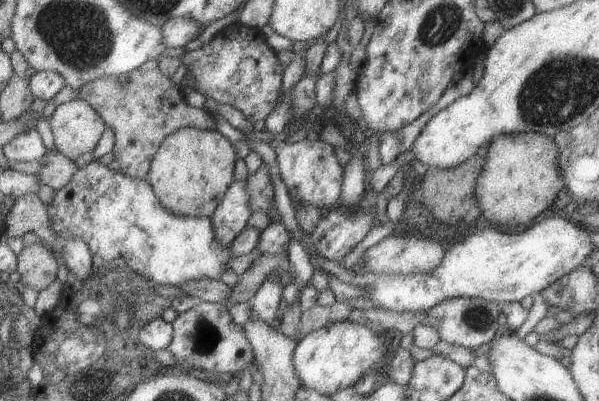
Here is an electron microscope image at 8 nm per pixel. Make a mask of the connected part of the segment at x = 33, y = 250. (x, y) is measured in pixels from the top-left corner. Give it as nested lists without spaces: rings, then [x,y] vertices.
[[[40,242],[23,245],[16,257],[16,272],[19,273],[19,284],[35,291],[50,286],[56,280],[59,262],[54,254]]]

